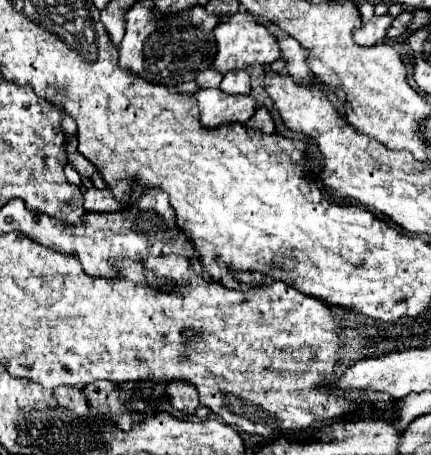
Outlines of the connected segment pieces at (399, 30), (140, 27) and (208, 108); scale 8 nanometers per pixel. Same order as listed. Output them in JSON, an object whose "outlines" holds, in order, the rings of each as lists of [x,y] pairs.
{"outlines":[[[[404,11],[404,13],[400,13],[394,21],[392,21],[392,25],[388,27],[388,31],[386,31],[386,37],[390,37],[390,39],[396,39],[396,37],[400,37],[402,33],[404,33],[404,25],[406,25],[406,21],[410,19],[412,15],[408,13],[408,11]]],[[[136,1],[126,11],[126,33],[120,43],[120,67],[128,69],[146,81],[158,85],[178,85],[196,79],[204,69],[214,63],[214,27],[220,23],[220,15],[206,15],[202,5],[186,9],[186,13],[160,13],[154,9],[154,1]]],[[[200,89],[194,95],[200,107],[200,121],[206,127],[246,123],[256,113],[256,101],[250,95],[228,95],[220,89]]]]}

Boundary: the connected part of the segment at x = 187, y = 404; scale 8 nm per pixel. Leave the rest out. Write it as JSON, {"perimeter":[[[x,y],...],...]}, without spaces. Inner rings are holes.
{"perimeter":[[[182,381],[168,383],[166,395],[170,397],[170,403],[172,403],[174,409],[184,411],[188,415],[194,415],[196,407],[200,405],[198,403],[198,393],[196,393],[194,385],[190,385],[190,383],[182,383]]]}

